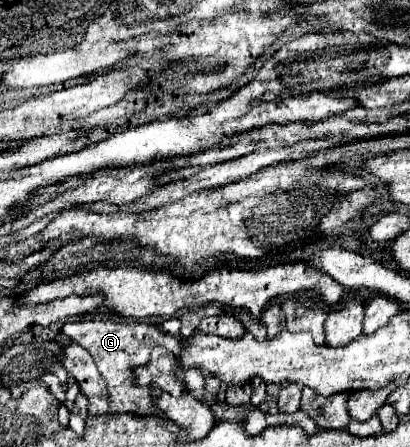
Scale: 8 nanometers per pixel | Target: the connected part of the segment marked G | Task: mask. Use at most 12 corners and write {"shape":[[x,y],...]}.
{"shape":[[72,322],[92,354],[110,412],[160,414],[162,390],[136,384],[154,346],[180,354],[180,336],[150,322]]}

